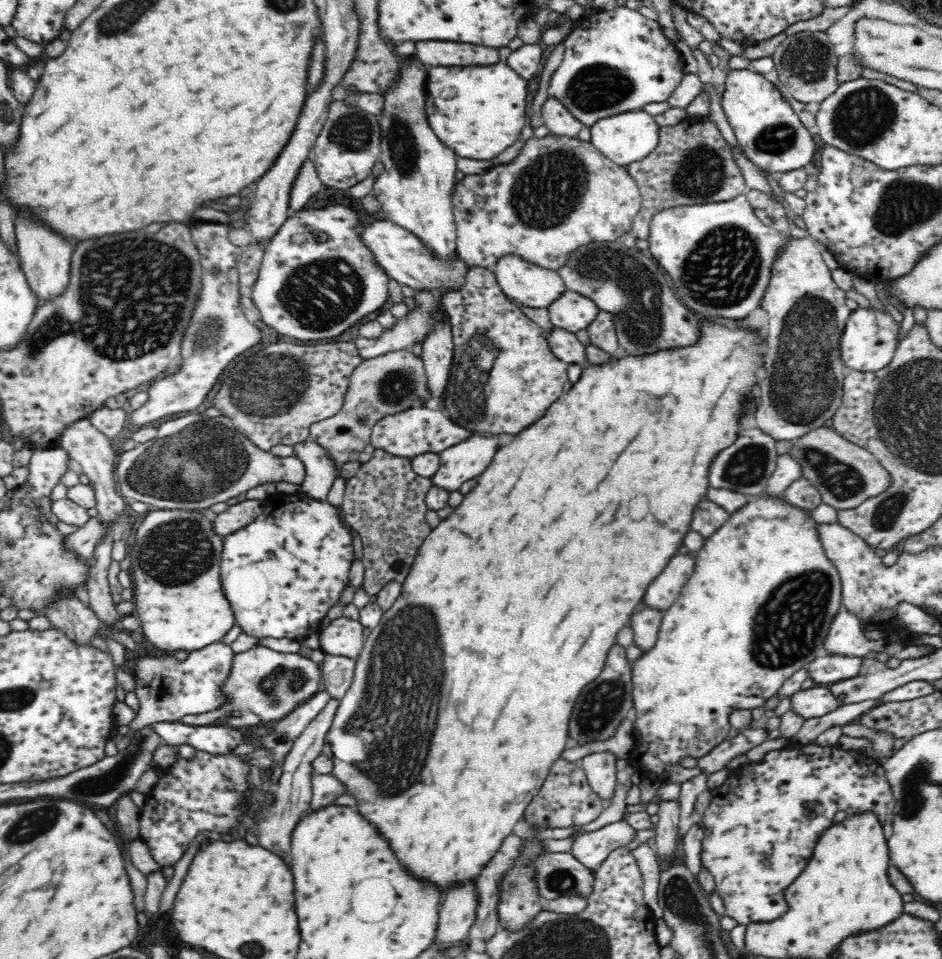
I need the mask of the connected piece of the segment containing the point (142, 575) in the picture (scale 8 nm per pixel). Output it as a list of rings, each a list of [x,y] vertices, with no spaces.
[[[156,509],[148,511],[144,516],[144,521],[136,528],[136,534],[134,534],[134,544],[130,546],[130,561],[132,561],[132,583],[134,583],[133,602],[136,602],[133,611],[131,612],[131,624],[136,626],[136,616],[144,628],[144,634],[146,638],[158,646],[160,650],[186,650],[192,652],[192,650],[200,650],[203,646],[208,646],[219,642],[220,638],[235,625],[235,616],[226,596],[223,592],[222,584],[220,584],[220,558],[222,558],[224,548],[224,538],[215,532],[215,522],[208,520],[206,514],[202,513],[202,510],[160,510]]]

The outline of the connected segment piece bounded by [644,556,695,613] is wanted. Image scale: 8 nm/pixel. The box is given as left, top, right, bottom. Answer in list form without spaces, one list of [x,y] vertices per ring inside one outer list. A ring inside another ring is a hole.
[[[676,556],[668,570],[660,574],[646,590],[644,604],[646,608],[664,613],[679,598],[695,570],[694,560],[688,556]]]

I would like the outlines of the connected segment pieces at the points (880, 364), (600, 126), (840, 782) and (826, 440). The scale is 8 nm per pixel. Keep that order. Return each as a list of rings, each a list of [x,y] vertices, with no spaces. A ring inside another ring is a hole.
[[[875,309],[854,310],[848,318],[839,340],[839,351],[842,364],[848,371],[856,372],[878,372],[882,370],[891,360],[899,345],[897,339],[898,319],[888,317]]]
[[[634,110],[600,119],[590,126],[591,143],[612,162],[626,168],[630,163],[642,160],[656,150],[661,128],[656,119],[657,116],[648,114],[646,110]]]
[[[797,742],[790,743],[784,746],[783,749],[769,752],[761,763],[748,763],[740,766],[730,773],[730,776],[720,786],[720,789],[714,790],[713,800],[706,809],[703,820],[700,823],[704,830],[700,853],[701,866],[715,880],[717,893],[724,903],[726,915],[745,925],[749,925],[752,922],[774,922],[774,920],[782,918],[788,912],[788,901],[784,897],[784,890],[804,872],[804,868],[812,860],[812,854],[814,854],[814,848],[816,848],[818,840],[822,838],[822,834],[828,828],[834,826],[834,816],[838,812],[844,812],[847,816],[858,816],[858,814],[864,814],[864,812],[871,812],[883,830],[889,833],[892,822],[894,822],[894,808],[896,808],[896,803],[895,791],[892,789],[890,781],[888,781],[888,775],[886,775],[886,769],[882,767],[882,762],[866,757],[860,751],[842,750],[840,745],[821,748],[814,744],[801,746]]]
[[[820,426],[818,430],[796,438],[788,453],[802,463],[802,476],[816,485],[822,495],[822,502],[840,510],[856,508],[868,498],[874,498],[892,486],[890,471],[871,452],[848,442],[834,428],[830,430]]]

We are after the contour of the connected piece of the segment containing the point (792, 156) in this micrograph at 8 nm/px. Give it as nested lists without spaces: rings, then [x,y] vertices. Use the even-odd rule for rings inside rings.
[[[732,70],[726,78],[726,85],[722,93],[722,110],[732,126],[737,144],[746,158],[752,164],[768,172],[788,172],[799,168],[812,166],[812,158],[816,154],[816,142],[808,128],[802,125],[798,114],[784,99],[772,82],[768,82],[762,74],[754,70]]]

